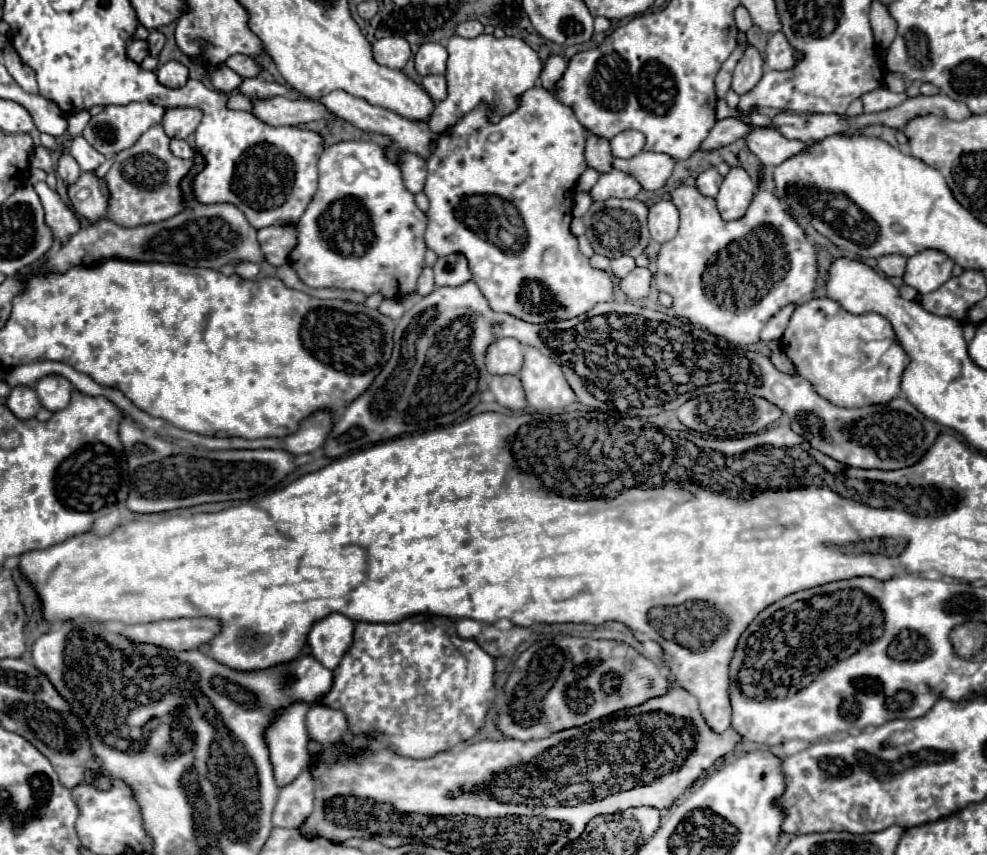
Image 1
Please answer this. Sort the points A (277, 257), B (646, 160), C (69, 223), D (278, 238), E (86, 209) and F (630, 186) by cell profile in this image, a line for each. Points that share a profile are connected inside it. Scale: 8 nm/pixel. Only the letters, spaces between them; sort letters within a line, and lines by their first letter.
A D
B
C
E
F

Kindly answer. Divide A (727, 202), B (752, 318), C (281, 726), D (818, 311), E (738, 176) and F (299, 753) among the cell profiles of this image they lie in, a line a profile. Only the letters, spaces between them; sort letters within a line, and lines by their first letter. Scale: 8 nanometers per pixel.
A E
B
C F
D

